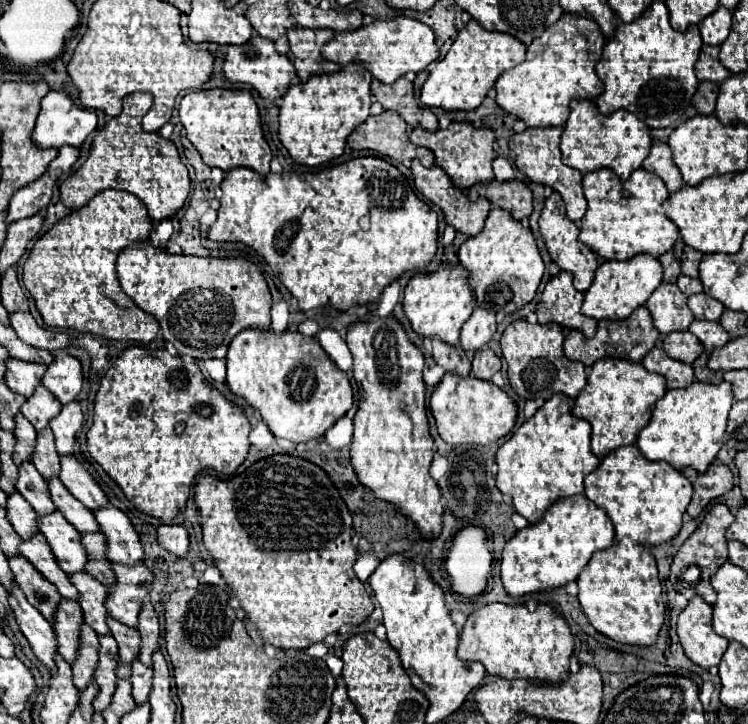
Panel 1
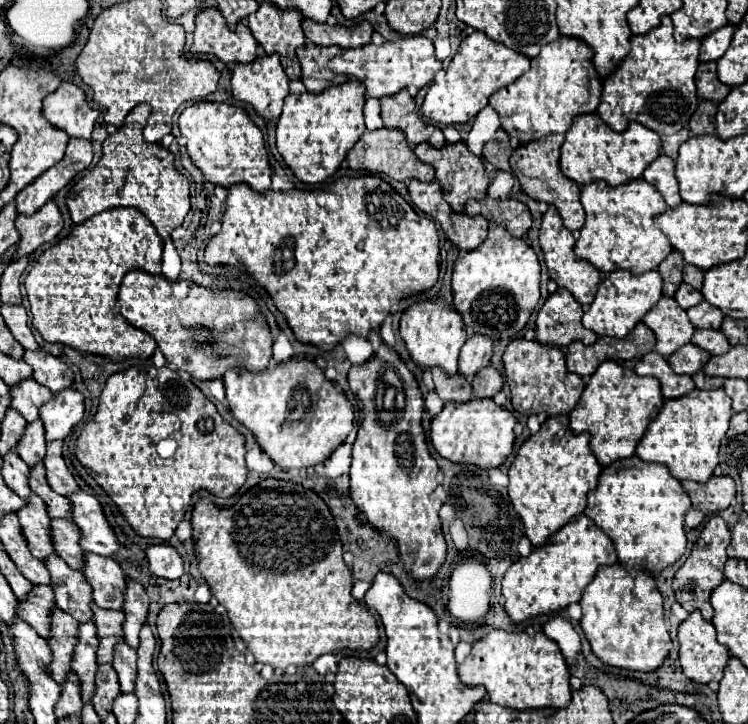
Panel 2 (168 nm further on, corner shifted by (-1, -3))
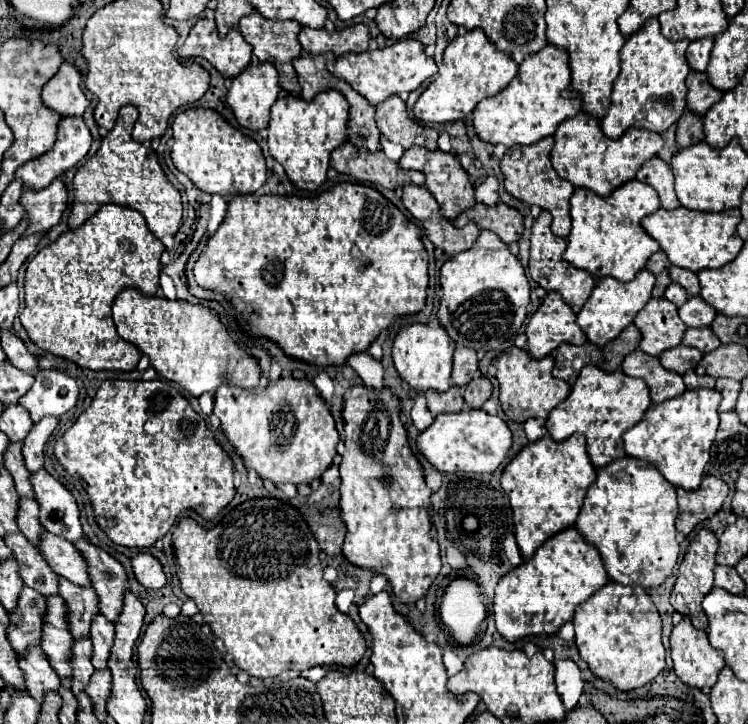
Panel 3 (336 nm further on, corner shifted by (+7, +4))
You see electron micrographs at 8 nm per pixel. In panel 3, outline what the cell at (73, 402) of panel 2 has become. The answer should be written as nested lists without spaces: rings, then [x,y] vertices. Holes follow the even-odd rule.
[[[42,370],[36,374],[32,390],[20,398],[20,404],[30,412],[34,422],[40,422],[46,416],[62,416],[74,408],[76,400],[78,386],[70,376],[56,370]]]

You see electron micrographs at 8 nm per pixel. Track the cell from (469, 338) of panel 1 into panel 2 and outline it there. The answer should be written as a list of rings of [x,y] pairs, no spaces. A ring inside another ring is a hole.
[[[470,337],[464,343],[458,359],[458,373],[464,375],[468,381],[490,363],[492,357],[492,341],[488,337]]]

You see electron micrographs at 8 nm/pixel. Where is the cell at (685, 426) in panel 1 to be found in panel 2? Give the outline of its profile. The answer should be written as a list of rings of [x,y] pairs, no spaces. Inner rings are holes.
[[[724,389],[716,391],[698,391],[676,399],[664,401],[656,419],[650,421],[646,435],[636,447],[636,455],[642,461],[662,463],[670,469],[670,475],[678,481],[690,479],[696,483],[704,483],[712,477],[714,467],[718,465],[718,447],[728,431],[728,421],[732,417],[730,397]]]

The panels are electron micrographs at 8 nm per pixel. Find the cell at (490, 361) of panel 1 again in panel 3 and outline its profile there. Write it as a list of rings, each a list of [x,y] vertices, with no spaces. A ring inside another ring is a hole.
[[[478,374],[466,386],[466,392],[464,392],[466,408],[482,408],[482,404],[490,398],[490,394],[492,394],[492,382],[486,376]]]

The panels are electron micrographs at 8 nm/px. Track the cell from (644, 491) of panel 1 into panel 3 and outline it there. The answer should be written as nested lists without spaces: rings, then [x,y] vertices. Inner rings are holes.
[[[624,456],[598,468],[598,478],[586,492],[576,528],[600,550],[606,572],[614,582],[650,592],[676,566],[680,552],[674,528],[676,514],[676,488],[672,488],[660,470],[650,462]]]

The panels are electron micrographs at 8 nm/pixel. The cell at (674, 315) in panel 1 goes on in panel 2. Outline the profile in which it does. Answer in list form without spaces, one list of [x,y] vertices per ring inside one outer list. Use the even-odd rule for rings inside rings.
[[[662,297],[642,319],[656,335],[656,353],[670,357],[676,349],[690,343],[694,327],[674,297]]]

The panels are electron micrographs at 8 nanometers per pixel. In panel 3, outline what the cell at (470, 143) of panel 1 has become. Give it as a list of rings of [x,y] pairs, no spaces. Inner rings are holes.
[[[412,146],[404,152],[400,158],[400,166],[406,170],[420,170],[426,174],[426,188],[432,192],[432,196],[440,204],[440,212],[444,218],[454,220],[462,210],[468,210],[476,198],[474,198],[474,184],[470,182],[468,172],[462,168],[460,160],[452,152],[442,152],[442,150],[424,150],[420,146]]]

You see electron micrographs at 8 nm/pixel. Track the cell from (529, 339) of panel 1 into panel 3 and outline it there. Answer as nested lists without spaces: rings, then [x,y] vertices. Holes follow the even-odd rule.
[[[508,348],[494,360],[496,366],[496,378],[500,382],[500,404],[508,418],[516,422],[526,422],[528,418],[546,418],[552,408],[556,408],[560,402],[566,400],[570,394],[570,384],[562,378],[552,376],[554,358],[544,356],[540,360],[532,358],[522,348]]]

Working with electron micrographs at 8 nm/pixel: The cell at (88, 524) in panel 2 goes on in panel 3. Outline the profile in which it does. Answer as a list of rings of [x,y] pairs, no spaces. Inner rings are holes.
[[[46,470],[32,474],[32,486],[40,504],[40,522],[44,528],[70,542],[84,538],[80,508],[72,492]]]

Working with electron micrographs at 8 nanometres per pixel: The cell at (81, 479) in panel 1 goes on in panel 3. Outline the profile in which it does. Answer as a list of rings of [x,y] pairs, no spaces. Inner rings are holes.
[[[42,418],[38,424],[32,426],[30,434],[24,440],[22,446],[22,454],[24,454],[24,462],[26,468],[34,474],[36,470],[44,468],[44,446],[50,438],[50,434],[54,432],[58,424],[58,418]]]

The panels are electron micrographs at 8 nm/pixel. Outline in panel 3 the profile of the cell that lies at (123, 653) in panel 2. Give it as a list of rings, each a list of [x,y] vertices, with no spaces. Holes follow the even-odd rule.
[[[98,614],[92,620],[92,644],[94,644],[94,654],[92,654],[92,664],[96,670],[104,670],[108,666],[108,654],[112,650],[112,638],[114,638],[114,624]]]

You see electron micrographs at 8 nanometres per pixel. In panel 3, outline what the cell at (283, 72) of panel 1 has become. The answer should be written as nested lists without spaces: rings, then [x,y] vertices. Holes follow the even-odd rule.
[[[252,62],[232,78],[226,102],[244,128],[260,130],[268,126],[270,106],[276,102],[278,92],[278,72],[272,62]]]

